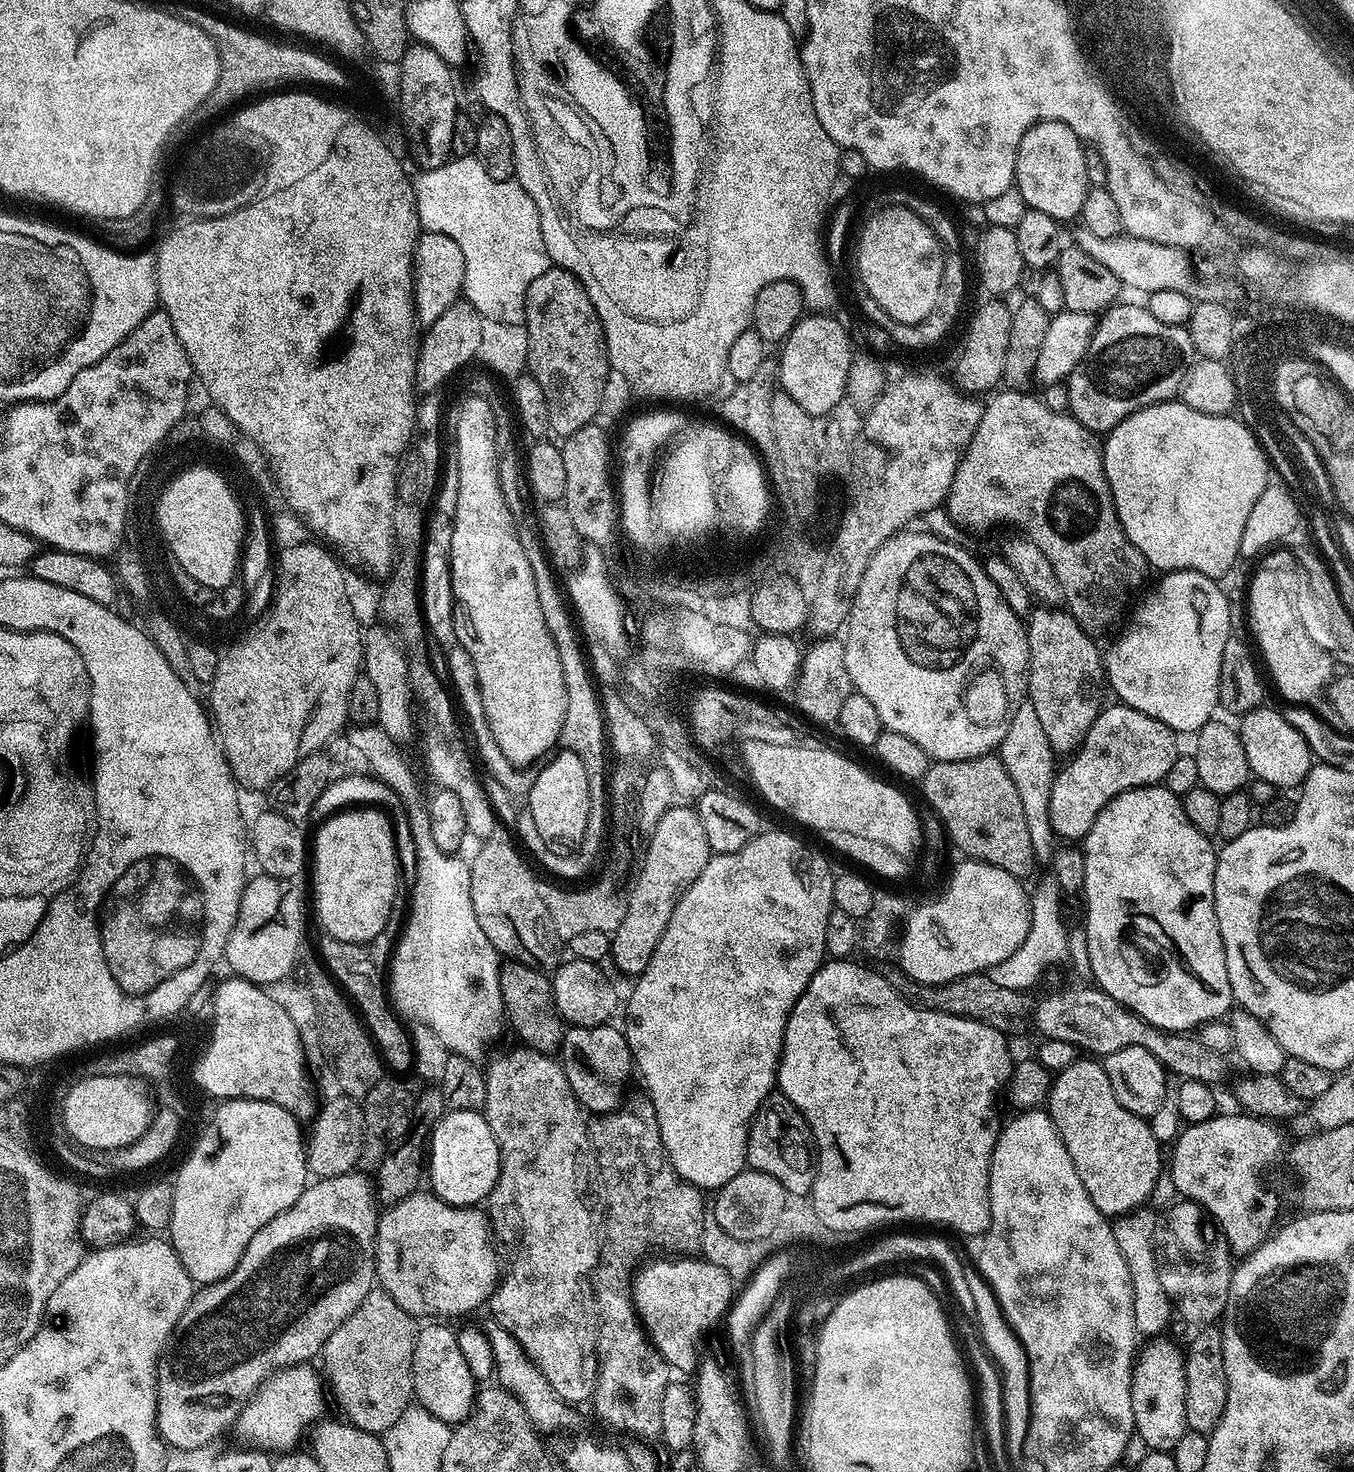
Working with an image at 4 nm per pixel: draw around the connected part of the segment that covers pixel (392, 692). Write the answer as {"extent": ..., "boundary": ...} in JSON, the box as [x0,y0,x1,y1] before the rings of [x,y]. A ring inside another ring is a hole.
{"extent":[362,622,414,746],"boundary":[[[378,622],[372,629],[365,631],[362,636],[364,655],[362,657],[363,675],[374,682],[378,693],[378,723],[394,742],[407,746],[412,740],[412,706],[410,700],[414,698],[412,683],[408,681],[408,659],[401,645],[401,641],[383,623]]]}

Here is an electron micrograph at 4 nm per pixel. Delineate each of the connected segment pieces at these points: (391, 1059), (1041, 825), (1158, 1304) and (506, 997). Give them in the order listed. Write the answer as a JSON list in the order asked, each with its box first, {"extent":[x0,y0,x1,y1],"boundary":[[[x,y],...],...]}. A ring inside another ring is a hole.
[{"extent":[319,922,414,1074],"boundary":[[[390,922],[373,940],[365,944],[358,942],[342,942],[333,936],[324,934],[320,940],[319,959],[326,965],[337,985],[346,993],[347,999],[354,1005],[364,1028],[367,1029],[383,1067],[396,1074],[404,1074],[408,1067],[414,1064],[413,1042],[409,1029],[394,1011],[390,1003],[390,992],[386,987],[386,965],[394,951],[394,945],[402,931],[401,925]],[[389,1004],[389,1005],[388,1005]],[[393,1012],[393,1013],[392,1013]]]},{"extent":[998,703,1058,867],"boundary":[[[1024,703],[1014,714],[1014,721],[1010,722],[1010,728],[1006,737],[1000,743],[998,749],[1000,761],[1006,766],[1014,786],[1018,789],[1018,796],[1022,801],[1022,810],[1025,811],[1026,826],[1029,827],[1030,844],[1033,847],[1034,858],[1037,867],[1051,867],[1055,863],[1055,850],[1058,840],[1050,822],[1050,795],[1053,789],[1053,778],[1056,773],[1056,753],[1046,738],[1046,730],[1035,713],[1034,706]]]},{"extent":[1114,1208,1174,1338],"boundary":[[[1148,1208],[1137,1209],[1125,1217],[1121,1217],[1114,1226],[1115,1241],[1118,1242],[1119,1249],[1123,1258],[1126,1259],[1127,1270],[1130,1271],[1131,1286],[1134,1290],[1134,1322],[1135,1328],[1139,1335],[1152,1336],[1154,1338],[1161,1335],[1161,1332],[1174,1316],[1174,1305],[1170,1295],[1164,1290],[1160,1281],[1160,1274],[1157,1268],[1157,1258],[1155,1256],[1155,1234],[1158,1223],[1158,1216],[1155,1211]]]},{"extent":[500,960,566,1053],"boundary":[[[508,960],[500,965],[500,989],[506,1024],[508,1020],[509,1026],[516,1031],[520,1039],[517,1041],[539,1052],[555,1053],[564,1038],[566,1025],[560,1018],[560,1011],[556,1009],[551,979],[536,968]]]}]

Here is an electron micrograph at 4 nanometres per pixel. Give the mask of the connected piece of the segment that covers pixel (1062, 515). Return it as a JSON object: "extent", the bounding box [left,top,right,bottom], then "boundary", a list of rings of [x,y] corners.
{"extent":[946,390,1150,638],"boundary":[[[1024,390],[1003,391],[997,391],[991,397],[993,400],[984,404],[978,430],[974,430],[974,438],[960,457],[946,509],[958,523],[973,524],[976,528],[1005,521],[1018,524],[1023,535],[1029,536],[1038,550],[1050,558],[1050,566],[1058,574],[1058,586],[1062,586],[1067,612],[1089,636],[1100,638],[1107,628],[1121,623],[1129,607],[1128,599],[1145,587],[1144,575],[1150,572],[1150,565],[1122,530],[1106,482],[1104,453],[1097,437],[1068,412],[1050,410],[1039,395],[1027,396]]]}

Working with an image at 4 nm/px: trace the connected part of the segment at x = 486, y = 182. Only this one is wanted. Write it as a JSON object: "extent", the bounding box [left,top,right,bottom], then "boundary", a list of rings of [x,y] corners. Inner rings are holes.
{"extent":[412,155,550,325],"boundary":[[[475,155],[450,158],[442,166],[429,168],[419,174],[420,177],[412,180],[412,189],[416,195],[416,213],[421,229],[454,238],[462,250],[462,258],[466,258],[463,299],[471,302],[487,319],[523,325],[526,290],[530,290],[530,282],[546,274],[550,266],[534,198],[530,198],[530,194],[526,194],[526,190],[515,179],[490,178]]]}

